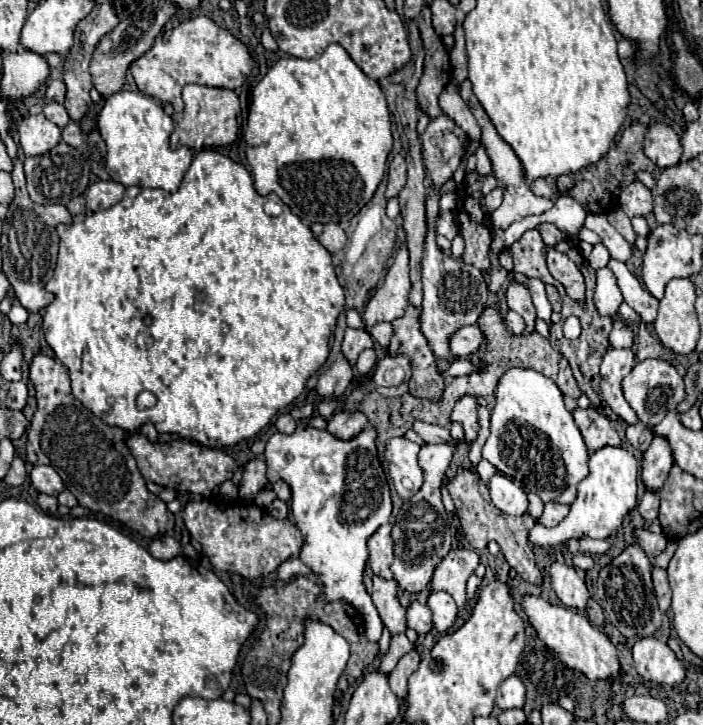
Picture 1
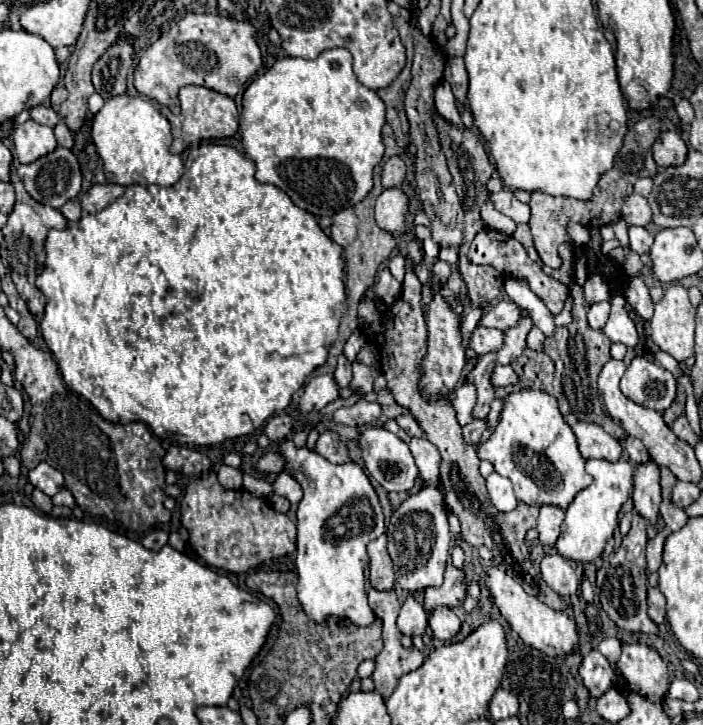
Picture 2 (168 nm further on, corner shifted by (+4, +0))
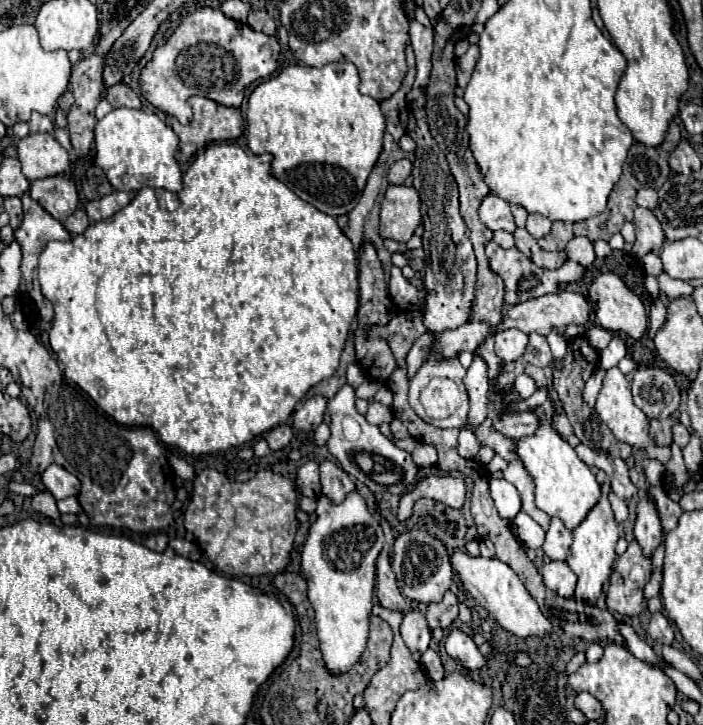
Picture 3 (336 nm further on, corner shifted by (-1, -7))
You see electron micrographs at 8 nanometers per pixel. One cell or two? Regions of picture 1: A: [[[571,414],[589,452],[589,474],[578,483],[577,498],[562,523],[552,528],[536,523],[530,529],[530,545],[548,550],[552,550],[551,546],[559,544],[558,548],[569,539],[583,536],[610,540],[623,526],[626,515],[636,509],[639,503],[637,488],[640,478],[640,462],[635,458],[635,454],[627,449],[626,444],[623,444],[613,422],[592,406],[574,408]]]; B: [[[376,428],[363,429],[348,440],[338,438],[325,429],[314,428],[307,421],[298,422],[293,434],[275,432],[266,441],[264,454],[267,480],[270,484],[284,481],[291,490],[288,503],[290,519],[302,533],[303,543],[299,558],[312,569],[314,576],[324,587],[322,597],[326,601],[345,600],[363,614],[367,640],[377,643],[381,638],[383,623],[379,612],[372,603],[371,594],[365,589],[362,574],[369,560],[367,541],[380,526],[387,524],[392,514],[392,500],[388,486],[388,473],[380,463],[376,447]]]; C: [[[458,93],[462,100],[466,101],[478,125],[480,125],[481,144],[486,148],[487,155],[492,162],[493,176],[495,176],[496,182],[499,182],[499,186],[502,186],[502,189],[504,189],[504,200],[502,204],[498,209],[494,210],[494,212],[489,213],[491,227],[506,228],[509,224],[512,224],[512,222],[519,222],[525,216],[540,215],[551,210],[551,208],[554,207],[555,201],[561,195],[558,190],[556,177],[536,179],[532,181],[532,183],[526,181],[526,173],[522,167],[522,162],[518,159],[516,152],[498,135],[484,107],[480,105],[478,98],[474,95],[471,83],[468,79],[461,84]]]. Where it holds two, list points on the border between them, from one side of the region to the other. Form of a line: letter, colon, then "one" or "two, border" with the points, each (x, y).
A: two, border (623, 444), (604, 445), (589, 454)
B: one
C: two, border (530, 183), (529, 187), (537, 195), (550, 197), (554, 201)

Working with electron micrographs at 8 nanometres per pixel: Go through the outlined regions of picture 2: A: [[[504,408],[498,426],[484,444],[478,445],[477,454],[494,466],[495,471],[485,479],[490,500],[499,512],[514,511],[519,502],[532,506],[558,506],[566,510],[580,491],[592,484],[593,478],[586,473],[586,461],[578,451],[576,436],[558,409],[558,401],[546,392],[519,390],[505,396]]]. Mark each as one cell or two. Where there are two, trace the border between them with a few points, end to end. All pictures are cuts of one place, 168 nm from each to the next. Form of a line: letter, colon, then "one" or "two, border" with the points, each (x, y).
A: two, border (494, 471), (510, 480), (513, 493), (519, 501)

